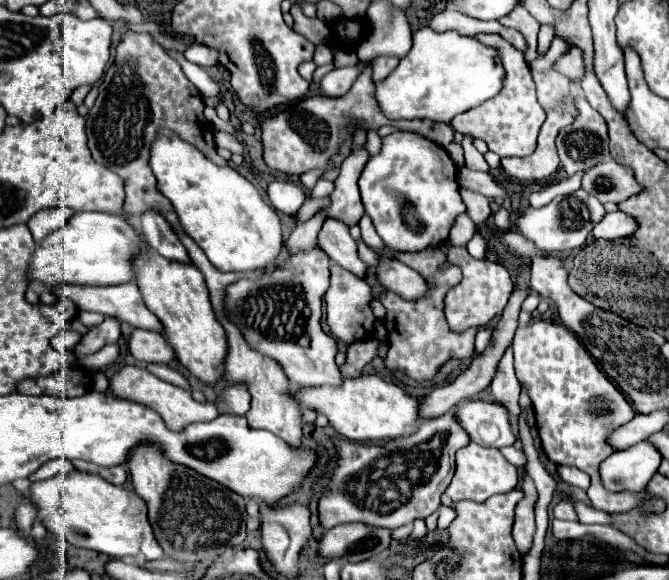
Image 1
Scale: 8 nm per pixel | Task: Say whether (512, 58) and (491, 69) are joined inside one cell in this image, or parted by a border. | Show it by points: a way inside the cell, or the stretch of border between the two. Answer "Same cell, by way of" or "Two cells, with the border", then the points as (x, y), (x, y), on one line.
Two cells, with the border (460, 114), (493, 99), (502, 92), (504, 86), (505, 69), (504, 64), (501, 62), (499, 50), (482, 43), (475, 36)

